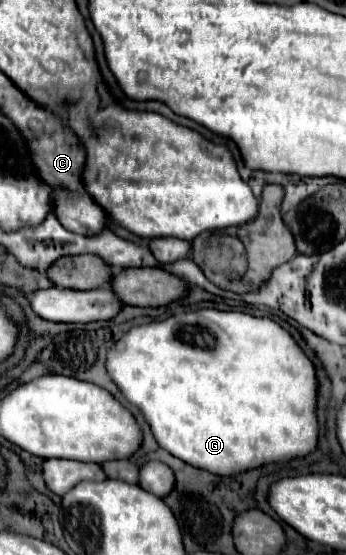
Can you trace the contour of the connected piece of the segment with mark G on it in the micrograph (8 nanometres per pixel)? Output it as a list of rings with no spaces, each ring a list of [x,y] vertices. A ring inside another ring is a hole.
[[[203,308],[175,314],[161,322],[133,326],[113,342],[105,360],[109,378],[141,410],[163,450],[191,466],[223,476],[235,474],[235,470],[305,456],[317,444],[317,380],[311,360],[279,324],[261,318],[247,326],[247,316],[243,312]],[[253,334],[259,334],[257,342]]]

